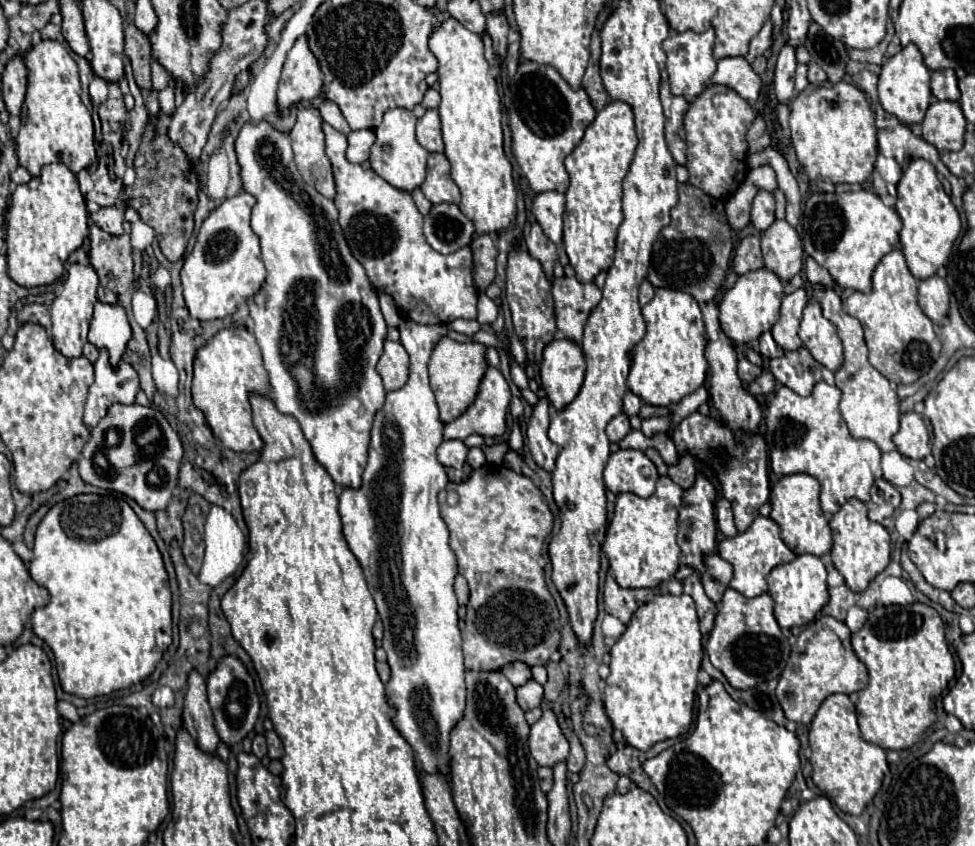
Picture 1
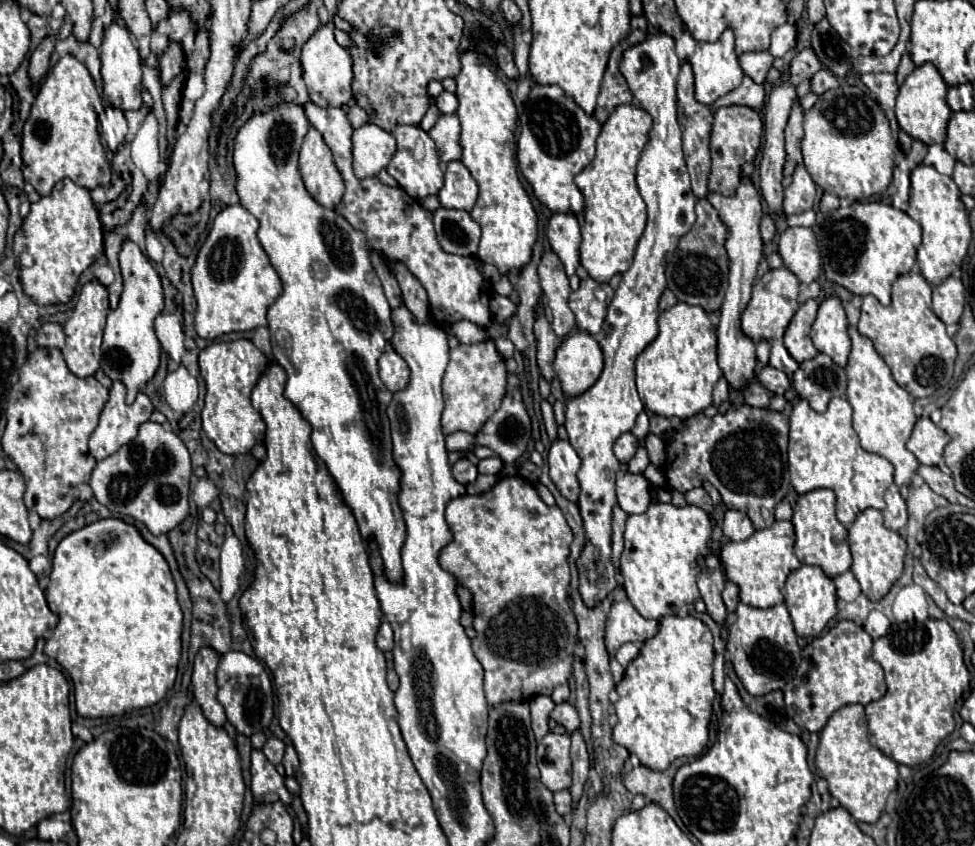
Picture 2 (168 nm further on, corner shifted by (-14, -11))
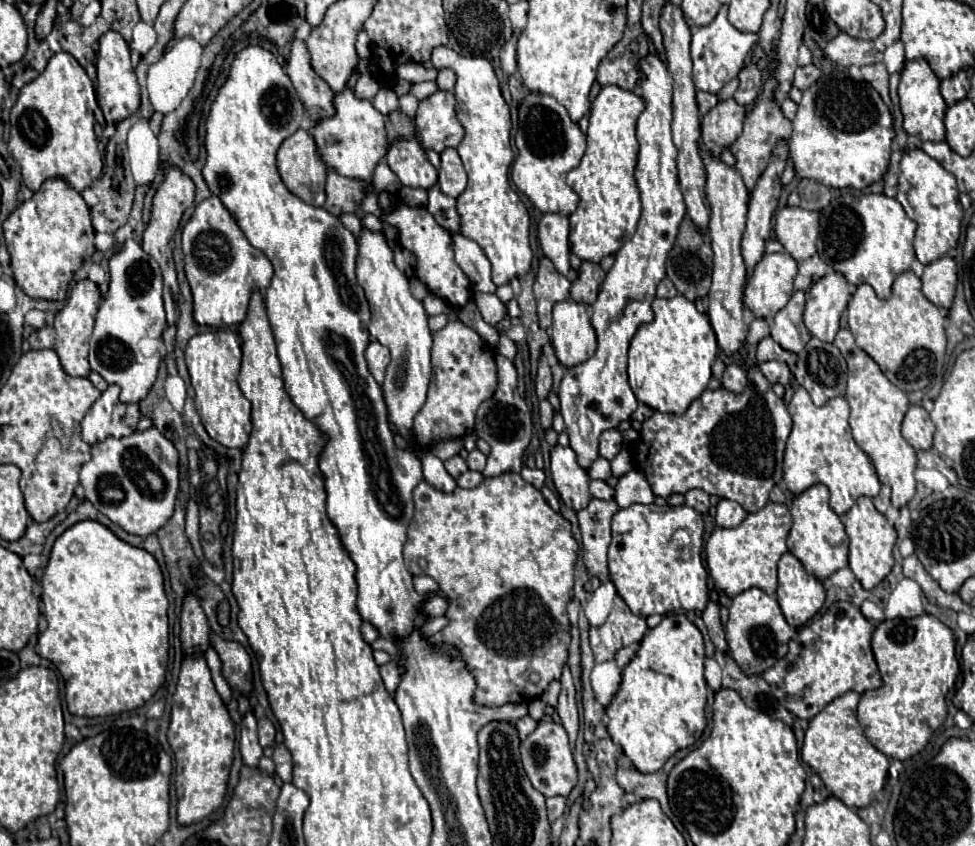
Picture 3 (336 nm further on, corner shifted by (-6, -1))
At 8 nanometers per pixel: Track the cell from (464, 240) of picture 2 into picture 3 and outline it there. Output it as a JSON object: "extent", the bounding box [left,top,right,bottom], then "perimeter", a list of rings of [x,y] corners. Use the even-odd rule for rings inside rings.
{"extent":[427,185,459,233],"perimeter":[[[435,185],[429,189],[429,205],[427,211],[433,215],[433,219],[447,229],[449,233],[459,233],[459,215],[455,209],[455,199],[441,193],[441,189]]]}

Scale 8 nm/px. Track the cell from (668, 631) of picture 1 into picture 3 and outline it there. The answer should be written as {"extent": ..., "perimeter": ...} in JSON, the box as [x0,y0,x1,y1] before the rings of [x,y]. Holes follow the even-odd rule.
{"extent":[607,613,707,773],"perimeter":[[[669,613],[663,621],[649,629],[639,643],[639,651],[631,659],[631,663],[623,669],[623,681],[607,707],[607,731],[613,743],[623,747],[623,753],[631,759],[633,767],[639,773],[655,773],[663,767],[663,763],[675,755],[679,749],[691,747],[701,739],[707,719],[705,719],[705,703],[707,703],[707,683],[703,677],[703,661],[705,661],[705,645],[699,629],[683,615]]]}

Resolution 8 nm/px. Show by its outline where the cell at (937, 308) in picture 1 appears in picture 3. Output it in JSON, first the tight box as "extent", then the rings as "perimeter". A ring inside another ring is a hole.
{"extent":[921,255,957,309],"perimeter":[[[945,255],[945,257],[937,259],[935,263],[925,265],[925,273],[921,275],[921,281],[923,281],[923,295],[925,295],[933,305],[943,307],[943,309],[949,309],[949,307],[951,307],[957,285],[957,265],[951,257]]]}

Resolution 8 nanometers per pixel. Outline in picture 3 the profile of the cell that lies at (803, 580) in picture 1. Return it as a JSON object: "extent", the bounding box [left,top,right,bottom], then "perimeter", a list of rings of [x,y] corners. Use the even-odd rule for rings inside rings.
{"extent":[779,553,825,627],"perimeter":[[[785,553],[779,559],[779,607],[791,627],[801,627],[823,607],[825,589],[819,579],[809,575],[801,561]]]}

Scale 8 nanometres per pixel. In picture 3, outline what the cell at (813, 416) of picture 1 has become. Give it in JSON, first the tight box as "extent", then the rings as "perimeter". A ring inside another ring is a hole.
{"extent":[783,387,879,515],"perimeter":[[[799,387],[789,403],[793,429],[787,439],[785,463],[783,463],[783,485],[799,495],[815,483],[827,485],[831,493],[831,509],[843,515],[861,497],[875,497],[879,493],[879,479],[869,457],[857,447],[849,427],[849,405],[845,397],[835,397],[823,407],[815,407],[807,389]]]}

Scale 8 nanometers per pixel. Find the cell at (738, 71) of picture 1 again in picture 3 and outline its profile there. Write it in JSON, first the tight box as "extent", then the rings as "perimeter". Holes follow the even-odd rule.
{"extent":[697,91,717,115],"perimeter":[[[699,91],[699,93],[697,93],[697,105],[699,105],[699,113],[705,115],[709,109],[713,109],[713,107],[717,105],[717,95]]]}

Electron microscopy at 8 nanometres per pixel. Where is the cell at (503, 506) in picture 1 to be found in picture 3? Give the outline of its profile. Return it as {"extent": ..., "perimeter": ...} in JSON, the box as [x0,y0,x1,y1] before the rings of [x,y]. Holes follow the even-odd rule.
{"extent":[403,473,579,707],"perimeter":[[[503,473],[499,477],[491,477],[491,479],[483,479],[483,483],[475,489],[461,489],[457,487],[453,493],[443,493],[437,491],[435,487],[431,487],[427,481],[421,481],[415,491],[413,491],[413,501],[415,501],[415,517],[413,523],[409,527],[407,533],[407,543],[403,549],[405,555],[405,563],[407,569],[413,575],[429,575],[439,583],[439,589],[445,593],[447,599],[447,613],[445,617],[449,619],[447,627],[443,627],[439,633],[435,633],[429,639],[429,645],[439,645],[439,643],[447,643],[447,645],[455,645],[461,651],[461,659],[467,663],[467,671],[471,671],[471,675],[475,677],[477,689],[475,689],[475,703],[483,705],[483,707],[501,707],[505,703],[529,703],[537,697],[541,697],[541,693],[547,689],[547,685],[555,679],[561,677],[561,669],[567,661],[567,649],[569,649],[569,617],[567,617],[567,603],[571,599],[571,591],[573,591],[573,571],[575,571],[575,563],[577,563],[577,551],[579,545],[571,535],[571,523],[555,513],[547,501],[543,499],[541,491],[535,489],[531,483],[523,481],[519,473]],[[531,673],[539,675],[537,683],[531,683]]]}

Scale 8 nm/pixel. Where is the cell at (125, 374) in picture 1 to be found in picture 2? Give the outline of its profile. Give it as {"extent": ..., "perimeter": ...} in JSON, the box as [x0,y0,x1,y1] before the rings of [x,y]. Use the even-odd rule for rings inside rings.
{"extent":[89,381,153,461],"perimeter":[[[113,381],[113,387],[109,391],[109,401],[105,403],[103,407],[103,413],[101,413],[101,419],[99,419],[99,425],[97,429],[93,431],[91,439],[89,439],[89,453],[101,461],[105,457],[109,457],[111,453],[115,453],[121,445],[129,443],[135,435],[137,435],[137,427],[143,423],[143,421],[149,421],[153,413],[153,405],[151,405],[151,399],[141,391],[139,397],[135,399],[133,405],[127,405],[125,403],[125,385],[121,381]]]}

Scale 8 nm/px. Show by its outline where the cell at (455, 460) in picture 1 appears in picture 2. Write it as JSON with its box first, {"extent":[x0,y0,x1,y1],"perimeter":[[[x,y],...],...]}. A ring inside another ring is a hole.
{"extent":[453,457,477,485],"perimeter":[[[461,457],[461,459],[453,465],[453,477],[455,477],[459,483],[463,483],[463,485],[473,483],[475,477],[477,477],[477,467],[475,467],[467,457]]]}

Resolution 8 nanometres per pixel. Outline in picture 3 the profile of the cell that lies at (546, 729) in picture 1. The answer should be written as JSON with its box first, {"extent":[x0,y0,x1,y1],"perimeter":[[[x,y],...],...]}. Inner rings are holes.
{"extent":[519,719,577,797],"perimeter":[[[547,719],[539,721],[537,729],[521,743],[519,751],[521,751],[523,769],[525,769],[531,785],[545,797],[555,797],[555,795],[567,797],[571,793],[571,789],[577,785],[577,765],[573,761],[567,733],[559,723],[553,723]]]}

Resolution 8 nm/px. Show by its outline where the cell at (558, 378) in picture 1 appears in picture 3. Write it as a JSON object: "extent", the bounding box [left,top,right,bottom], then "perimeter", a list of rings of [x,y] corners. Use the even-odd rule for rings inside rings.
{"extent":[551,303,597,367],"perimeter":[[[555,303],[551,329],[551,343],[555,347],[555,355],[565,367],[587,361],[597,349],[597,337],[589,319],[587,303]]]}

